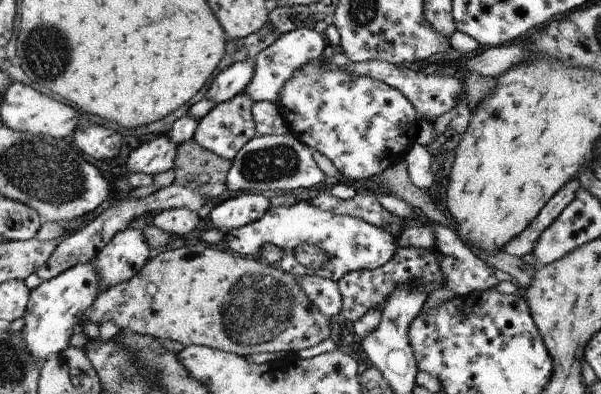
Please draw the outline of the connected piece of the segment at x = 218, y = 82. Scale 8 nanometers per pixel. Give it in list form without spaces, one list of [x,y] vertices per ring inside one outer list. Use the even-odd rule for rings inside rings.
[[[247,61],[237,62],[219,71],[208,87],[206,97],[214,104],[226,102],[245,91],[254,77],[254,67]]]

